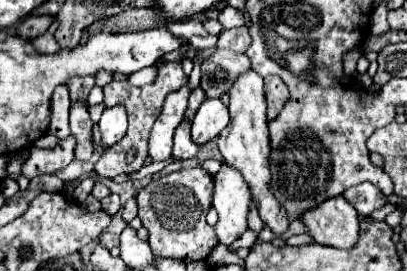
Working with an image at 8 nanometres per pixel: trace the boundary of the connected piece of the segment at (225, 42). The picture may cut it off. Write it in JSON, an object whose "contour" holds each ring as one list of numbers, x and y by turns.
{"contour":[[241,27,241,29,223,29,219,33,217,47,221,47,221,49,233,49,237,53,245,53,249,43,251,43,251,37,247,33,247,27]]}

